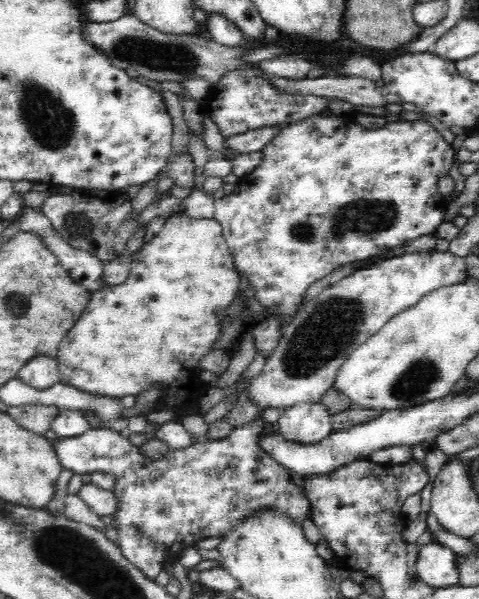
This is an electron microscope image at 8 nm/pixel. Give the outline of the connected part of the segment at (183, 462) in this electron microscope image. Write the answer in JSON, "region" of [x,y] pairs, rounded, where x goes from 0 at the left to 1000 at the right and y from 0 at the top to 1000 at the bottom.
{"region":[[[545,698],[534,703],[491,713],[470,731],[403,738],[378,750],[355,750],[336,766],[324,770],[292,755],[290,746],[276,741],[263,723],[230,720],[230,716],[184,716],[154,731],[117,731],[109,738],[117,763],[123,765],[127,783],[154,791],[213,788],[242,796],[238,826],[246,833],[246,898],[248,915],[259,932],[284,945],[296,958],[317,970],[340,952],[338,938],[351,940],[351,932],[363,932],[372,922],[395,913],[407,913],[418,902],[430,898],[468,898],[478,886],[514,861],[530,855],[591,855],[618,876],[649,868],[649,846],[643,831],[633,826],[633,816],[610,801],[612,791],[543,748],[539,725],[562,711]]]}

